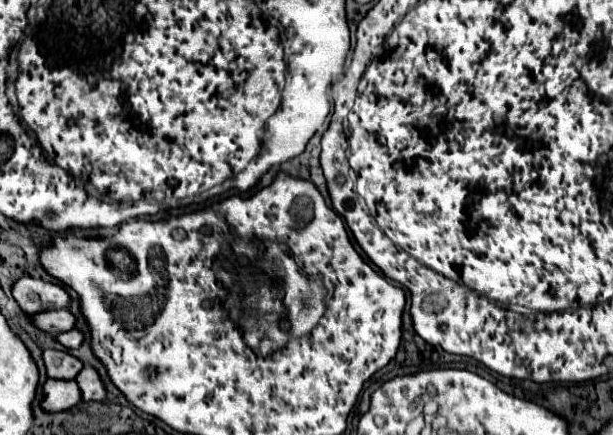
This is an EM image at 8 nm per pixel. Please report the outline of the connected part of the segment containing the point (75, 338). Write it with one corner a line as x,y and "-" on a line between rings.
67,330
67,332
61,332
59,336
55,336
59,344
63,344
65,348
79,348
81,342
83,342
83,334
79,330

